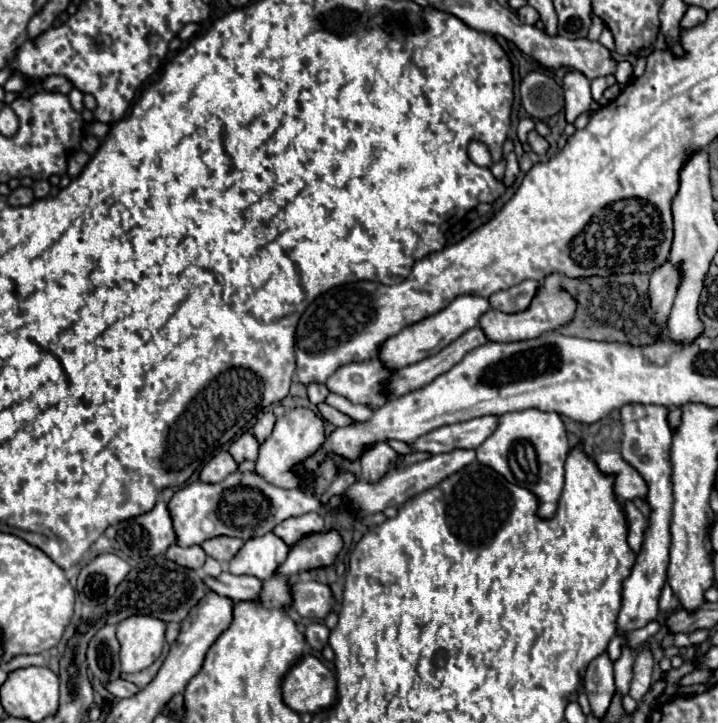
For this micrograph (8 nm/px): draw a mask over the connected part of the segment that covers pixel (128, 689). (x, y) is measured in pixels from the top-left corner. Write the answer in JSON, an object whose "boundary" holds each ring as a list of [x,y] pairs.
{"boundary":[[[113,680],[113,682],[103,682],[103,688],[107,688],[113,696],[117,698],[129,698],[133,696],[135,692],[139,692],[139,688],[131,682],[125,682],[125,680]]]}

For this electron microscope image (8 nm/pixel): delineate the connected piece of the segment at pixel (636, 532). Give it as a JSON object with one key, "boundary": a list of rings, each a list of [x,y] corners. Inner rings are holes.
{"boundary":[[[623,502],[623,510],[627,520],[627,544],[633,552],[639,552],[643,544],[643,532],[647,528],[647,518],[637,510],[633,502]]]}

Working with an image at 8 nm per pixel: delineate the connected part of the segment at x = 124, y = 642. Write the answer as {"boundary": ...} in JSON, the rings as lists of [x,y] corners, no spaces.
{"boundary":[[[129,616],[117,624],[117,638],[121,642],[121,670],[139,672],[153,664],[165,644],[163,620],[153,616]]]}

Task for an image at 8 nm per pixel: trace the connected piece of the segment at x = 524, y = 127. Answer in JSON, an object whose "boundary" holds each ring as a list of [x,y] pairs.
{"boundary":[[[523,118],[519,121],[517,127],[517,139],[523,145],[527,141],[527,134],[535,127],[535,120],[532,118]]]}

